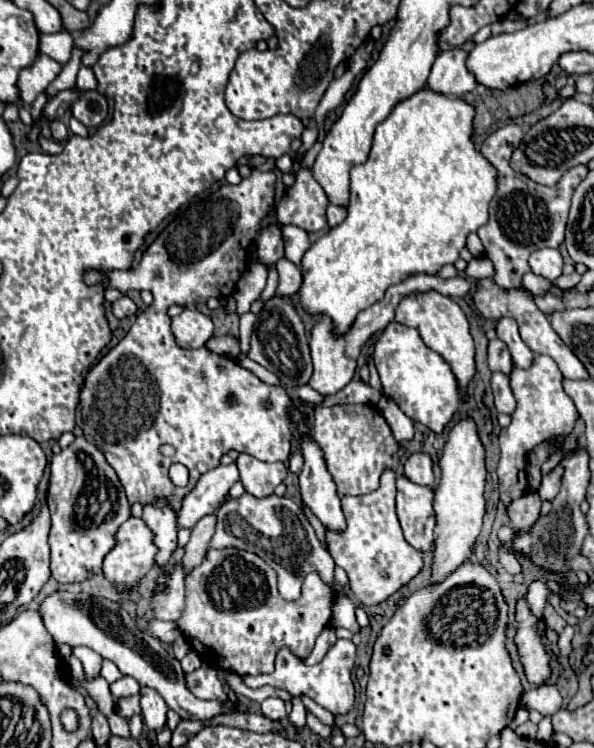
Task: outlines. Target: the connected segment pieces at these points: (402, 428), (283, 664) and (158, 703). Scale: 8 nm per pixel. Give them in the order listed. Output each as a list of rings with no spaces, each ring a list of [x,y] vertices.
[[[383,396],[383,398],[379,400],[377,408],[379,408],[381,414],[385,416],[385,420],[389,422],[389,426],[391,426],[391,430],[393,430],[393,434],[395,434],[395,438],[397,438],[399,442],[409,442],[409,440],[413,438],[413,434],[415,434],[413,420],[407,418],[407,416],[397,408],[397,404],[395,404],[391,398],[385,398],[385,396]]]
[[[337,640],[325,658],[315,666],[305,666],[297,656],[293,656],[289,650],[281,650],[277,654],[275,672],[273,674],[261,674],[261,676],[245,676],[243,682],[249,688],[261,688],[265,684],[271,684],[275,688],[283,688],[291,694],[303,694],[309,696],[315,704],[329,710],[333,716],[337,716],[337,710],[351,710],[355,702],[355,686],[351,680],[351,672],[355,666],[355,644],[351,640]]]
[[[143,688],[141,696],[143,696],[141,698],[141,716],[145,724],[153,732],[161,732],[163,726],[167,724],[167,710],[169,710],[165,700],[151,688]]]

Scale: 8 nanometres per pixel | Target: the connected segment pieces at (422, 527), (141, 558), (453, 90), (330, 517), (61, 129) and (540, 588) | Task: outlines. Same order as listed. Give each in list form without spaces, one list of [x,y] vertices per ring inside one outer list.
[[[405,476],[397,478],[397,516],[405,534],[405,540],[427,552],[433,546],[433,490],[425,486],[415,486]]]
[[[129,518],[115,534],[115,548],[103,560],[103,572],[107,580],[117,584],[133,584],[141,580],[153,566],[155,544],[151,542],[151,530],[139,518]]]
[[[459,48],[441,52],[431,68],[427,86],[433,92],[441,92],[445,96],[463,96],[471,92],[477,86],[477,82],[475,78],[471,78],[471,74],[467,74],[463,58],[467,58],[467,52]]]
[[[305,438],[301,442],[301,450],[305,458],[305,466],[299,474],[303,504],[311,508],[327,530],[339,534],[347,528],[347,522],[341,512],[341,500],[335,494],[333,478],[323,462],[323,452],[315,446],[313,438]]]
[[[59,120],[51,122],[51,134],[53,134],[53,140],[57,140],[57,142],[65,142],[67,136],[69,136],[67,126],[63,122],[59,122]]]
[[[535,580],[533,584],[529,584],[527,604],[531,606],[531,612],[533,612],[533,616],[537,618],[537,630],[539,630],[539,634],[541,634],[543,642],[545,642],[545,630],[547,630],[547,626],[545,626],[545,616],[543,616],[543,608],[545,608],[547,594],[549,594],[547,588],[545,588],[539,580]]]

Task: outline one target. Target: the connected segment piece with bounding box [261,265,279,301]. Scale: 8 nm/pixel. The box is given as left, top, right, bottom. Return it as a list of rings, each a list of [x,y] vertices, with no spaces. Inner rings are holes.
[[[276,265],[271,266],[268,272],[268,278],[265,289],[261,293],[261,299],[266,301],[272,298],[276,292],[279,281],[279,275],[276,269]]]

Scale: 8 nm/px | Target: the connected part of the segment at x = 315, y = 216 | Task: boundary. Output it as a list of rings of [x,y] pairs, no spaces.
[[[303,156],[297,158],[301,168],[297,170],[295,184],[283,194],[277,204],[277,222],[299,226],[305,232],[319,232],[327,226],[325,208],[329,200],[323,188],[315,182],[311,170],[301,164]]]

